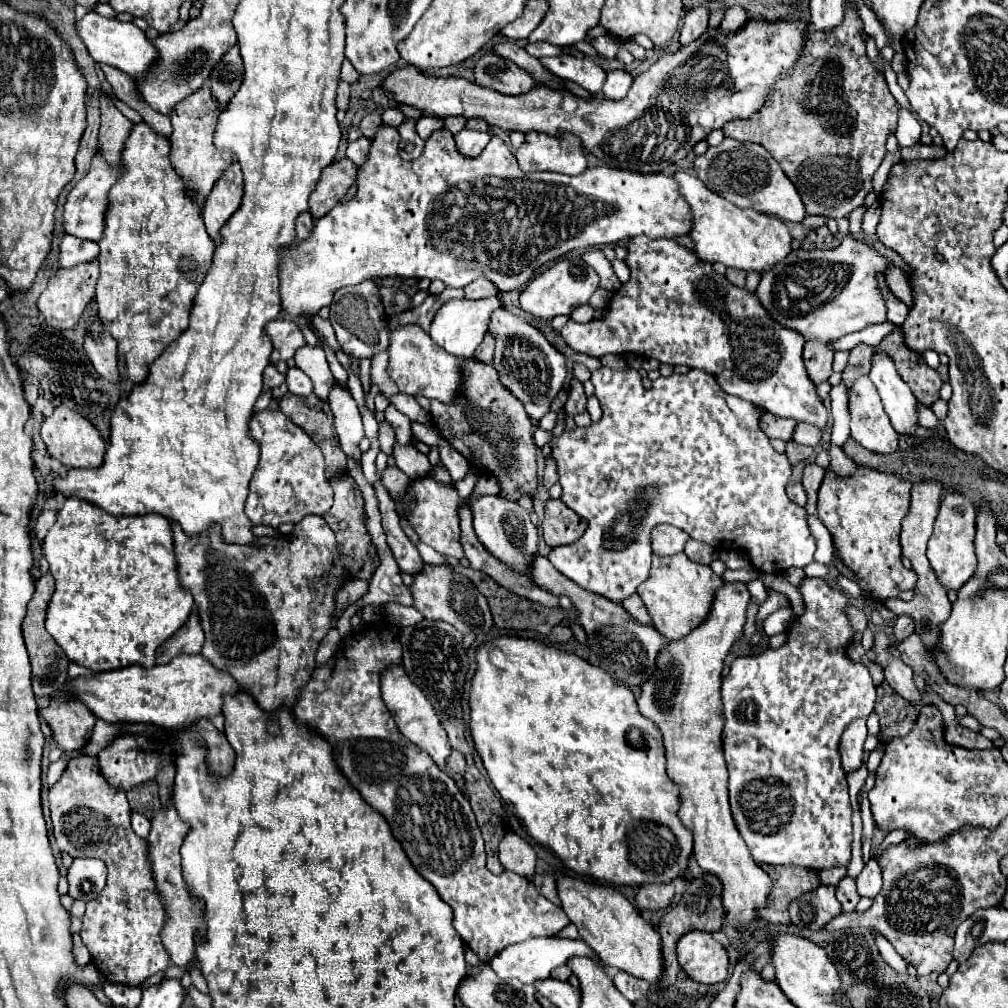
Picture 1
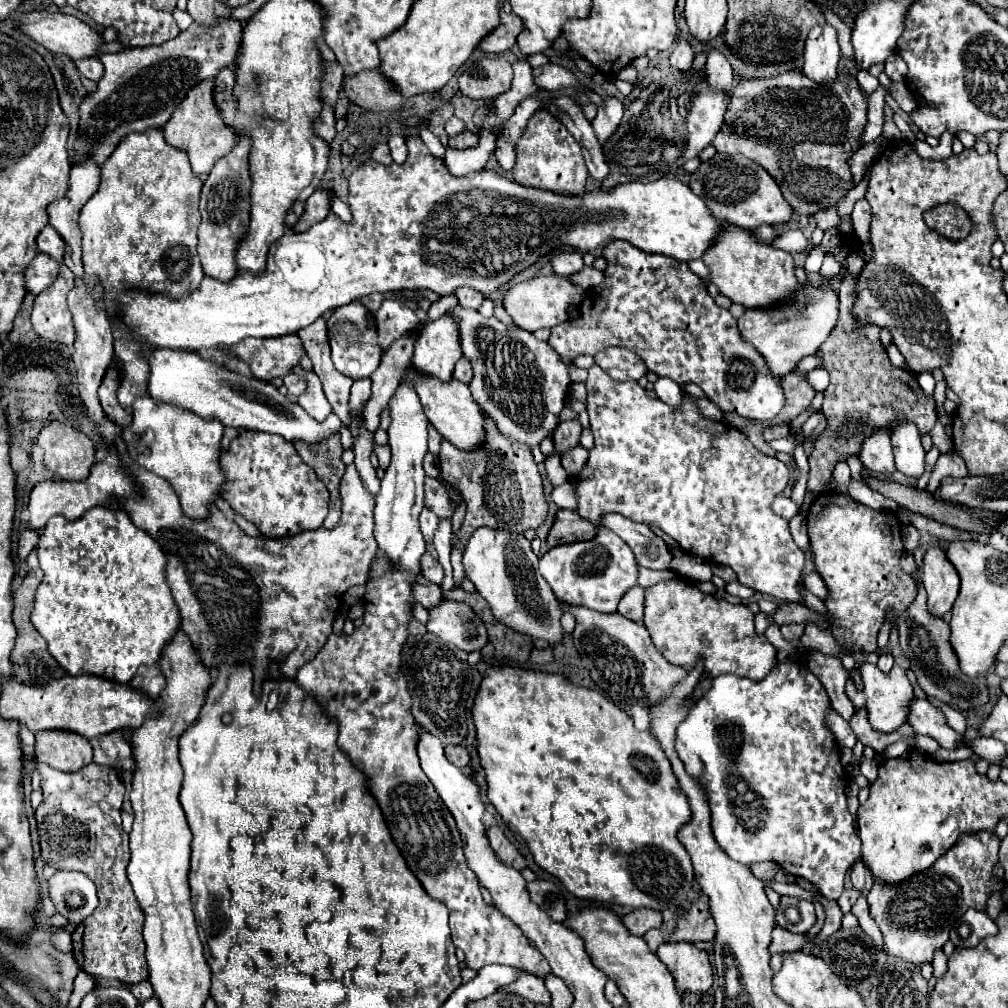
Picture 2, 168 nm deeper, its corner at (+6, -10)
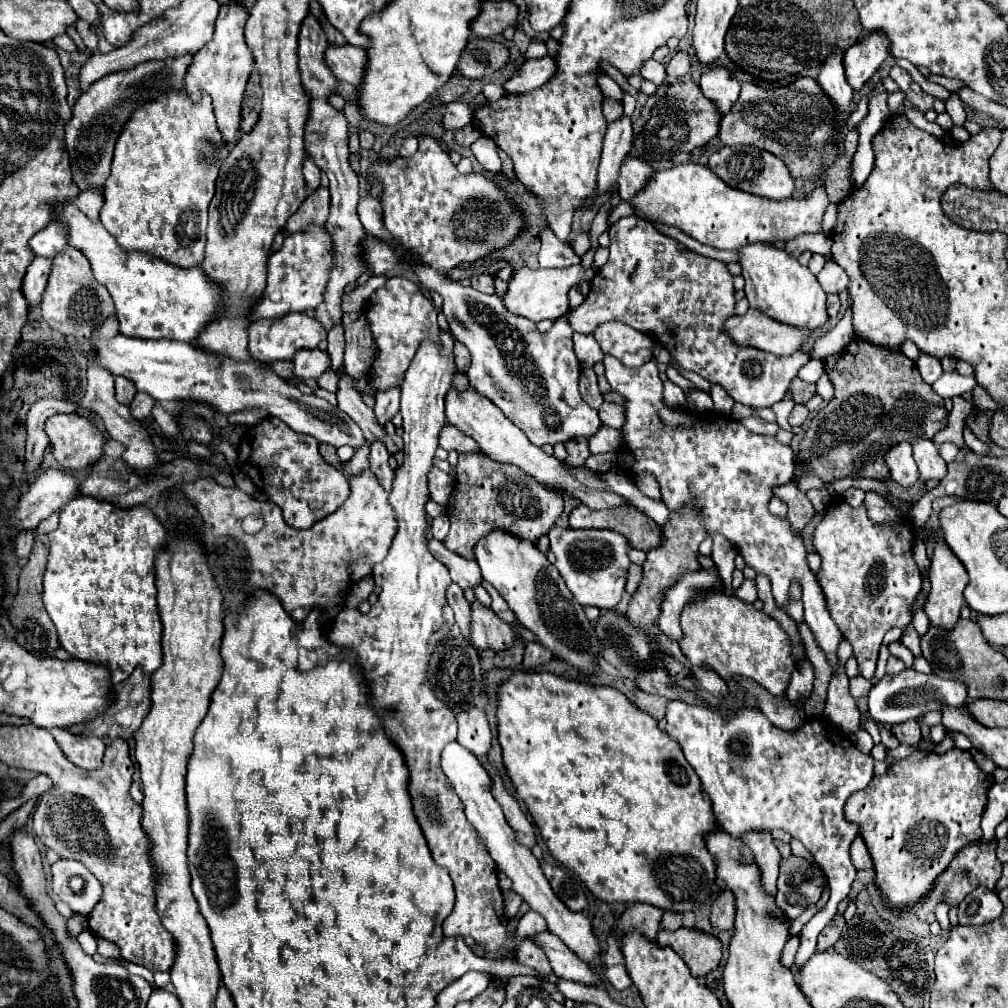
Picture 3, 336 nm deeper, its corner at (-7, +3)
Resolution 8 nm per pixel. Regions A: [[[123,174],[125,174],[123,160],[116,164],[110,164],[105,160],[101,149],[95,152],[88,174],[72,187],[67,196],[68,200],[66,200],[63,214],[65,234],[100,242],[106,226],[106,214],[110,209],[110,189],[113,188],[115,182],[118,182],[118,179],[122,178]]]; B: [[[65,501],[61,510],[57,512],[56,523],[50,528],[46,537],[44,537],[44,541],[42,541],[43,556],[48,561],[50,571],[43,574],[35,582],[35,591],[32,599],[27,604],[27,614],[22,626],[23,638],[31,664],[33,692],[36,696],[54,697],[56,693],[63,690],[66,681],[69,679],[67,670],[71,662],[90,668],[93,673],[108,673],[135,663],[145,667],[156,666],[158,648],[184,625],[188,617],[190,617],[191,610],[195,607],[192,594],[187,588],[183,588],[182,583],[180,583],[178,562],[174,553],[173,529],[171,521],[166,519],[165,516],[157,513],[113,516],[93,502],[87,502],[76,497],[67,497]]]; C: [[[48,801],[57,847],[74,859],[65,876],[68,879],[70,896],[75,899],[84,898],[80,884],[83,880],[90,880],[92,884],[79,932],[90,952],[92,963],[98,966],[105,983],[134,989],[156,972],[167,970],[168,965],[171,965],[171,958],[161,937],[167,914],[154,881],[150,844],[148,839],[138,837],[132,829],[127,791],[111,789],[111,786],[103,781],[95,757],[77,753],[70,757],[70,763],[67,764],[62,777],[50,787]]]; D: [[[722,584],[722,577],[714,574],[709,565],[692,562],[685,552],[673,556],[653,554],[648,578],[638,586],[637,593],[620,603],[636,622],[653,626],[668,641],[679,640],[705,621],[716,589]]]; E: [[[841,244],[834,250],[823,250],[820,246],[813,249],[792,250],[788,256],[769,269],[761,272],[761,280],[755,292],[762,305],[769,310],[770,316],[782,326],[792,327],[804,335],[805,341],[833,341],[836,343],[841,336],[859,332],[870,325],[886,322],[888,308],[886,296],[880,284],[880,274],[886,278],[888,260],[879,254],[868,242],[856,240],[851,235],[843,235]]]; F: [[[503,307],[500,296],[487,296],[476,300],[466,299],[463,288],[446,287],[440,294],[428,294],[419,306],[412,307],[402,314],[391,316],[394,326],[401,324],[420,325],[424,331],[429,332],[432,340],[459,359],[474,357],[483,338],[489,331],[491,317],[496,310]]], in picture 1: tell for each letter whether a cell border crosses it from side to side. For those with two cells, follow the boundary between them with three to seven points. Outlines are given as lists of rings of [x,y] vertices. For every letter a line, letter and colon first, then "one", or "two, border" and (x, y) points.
A: one
B: two, border (48, 573), (54, 580), (54, 588), (45, 612), (45, 630), (71, 661)
C: two, border (74, 859), (77, 856), (98, 857), (107, 868), (103, 887), (96, 895), (88, 898)
D: two, border (637, 592), (646, 609), (653, 625)
E: one
F: two, border (464, 297), (447, 301), (433, 316), (428, 328), (429, 331)

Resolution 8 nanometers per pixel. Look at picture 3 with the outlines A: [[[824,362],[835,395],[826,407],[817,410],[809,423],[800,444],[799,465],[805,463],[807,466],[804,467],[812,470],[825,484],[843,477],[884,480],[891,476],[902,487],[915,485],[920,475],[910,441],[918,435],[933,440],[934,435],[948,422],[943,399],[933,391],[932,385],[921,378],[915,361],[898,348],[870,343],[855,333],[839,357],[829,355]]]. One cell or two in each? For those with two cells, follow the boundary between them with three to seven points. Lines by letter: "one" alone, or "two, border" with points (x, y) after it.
A: two, border (909, 442), (904, 440), (896, 442), (884, 453), (884, 463), (890, 475)

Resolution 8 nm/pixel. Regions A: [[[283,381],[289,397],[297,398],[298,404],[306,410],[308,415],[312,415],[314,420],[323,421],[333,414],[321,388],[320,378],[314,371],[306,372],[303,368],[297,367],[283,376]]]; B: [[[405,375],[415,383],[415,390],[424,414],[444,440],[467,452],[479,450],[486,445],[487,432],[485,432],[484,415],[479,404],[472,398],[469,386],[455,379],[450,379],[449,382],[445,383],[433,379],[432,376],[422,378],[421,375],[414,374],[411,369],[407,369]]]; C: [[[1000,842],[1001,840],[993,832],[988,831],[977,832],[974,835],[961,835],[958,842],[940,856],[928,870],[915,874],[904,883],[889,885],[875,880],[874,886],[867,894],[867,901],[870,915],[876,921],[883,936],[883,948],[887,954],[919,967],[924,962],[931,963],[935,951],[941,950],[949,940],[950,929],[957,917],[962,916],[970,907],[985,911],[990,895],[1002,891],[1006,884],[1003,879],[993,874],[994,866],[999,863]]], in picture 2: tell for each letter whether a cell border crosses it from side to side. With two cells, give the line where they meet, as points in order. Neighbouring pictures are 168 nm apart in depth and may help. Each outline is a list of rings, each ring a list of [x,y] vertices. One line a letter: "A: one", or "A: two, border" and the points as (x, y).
A: two, border (293, 371), (301, 375), (306, 381), (305, 389), (297, 398)
B: one
C: one

